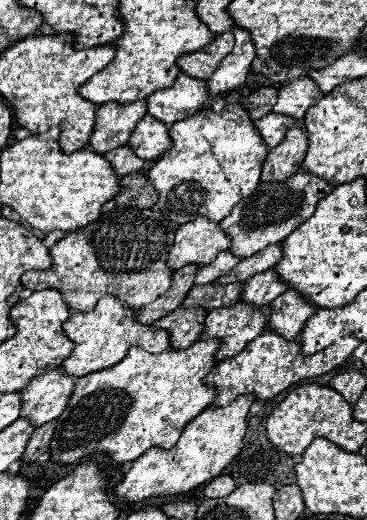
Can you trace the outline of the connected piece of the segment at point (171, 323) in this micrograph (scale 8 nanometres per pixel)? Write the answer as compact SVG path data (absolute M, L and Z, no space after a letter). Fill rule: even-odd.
M178 307L176 311L168 313L166 317L152 323L152 327L162 327L170 331L172 347L174 349L186 349L194 345L204 329L204 319L208 311L198 307Z

